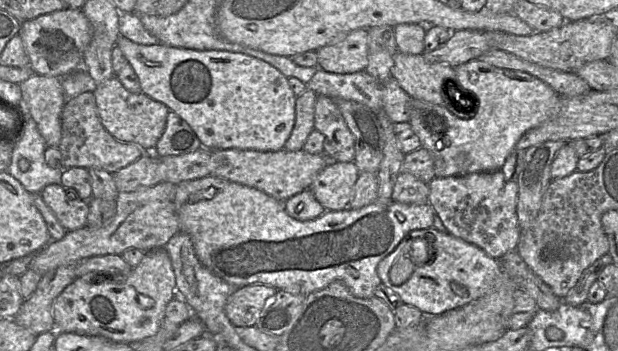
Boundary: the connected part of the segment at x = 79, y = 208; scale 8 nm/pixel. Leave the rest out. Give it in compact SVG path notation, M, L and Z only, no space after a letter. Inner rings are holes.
M61 184L47 185L40 195L66 231L74 231L86 225L88 201L69 199L66 195L66 188Z

